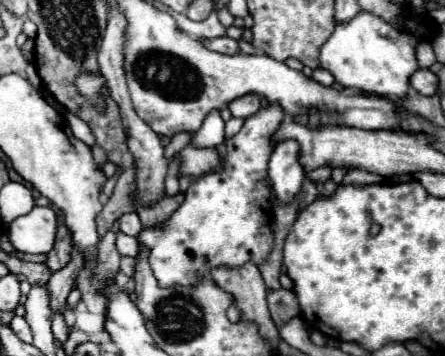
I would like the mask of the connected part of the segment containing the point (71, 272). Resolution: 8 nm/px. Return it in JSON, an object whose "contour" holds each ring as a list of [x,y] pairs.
{"contour":[[[72,251],[72,259],[66,267],[62,267],[60,271],[52,273],[52,277],[48,279],[48,289],[50,289],[50,299],[52,299],[52,311],[64,311],[64,303],[68,293],[74,289],[74,281],[80,273],[80,269],[84,267],[84,259],[86,255],[82,251]]]}

